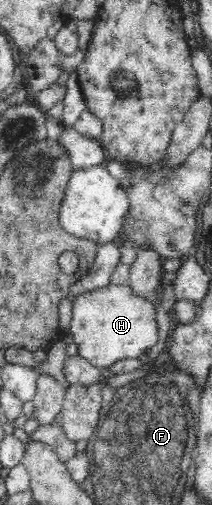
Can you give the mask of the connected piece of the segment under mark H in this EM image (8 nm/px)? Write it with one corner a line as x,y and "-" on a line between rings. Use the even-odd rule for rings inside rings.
111,283
77,297
72,297
72,320
69,329
71,339
77,344
79,356
105,370
119,359
137,359
145,350
159,344
157,306
152,297
141,296
131,285
117,286

